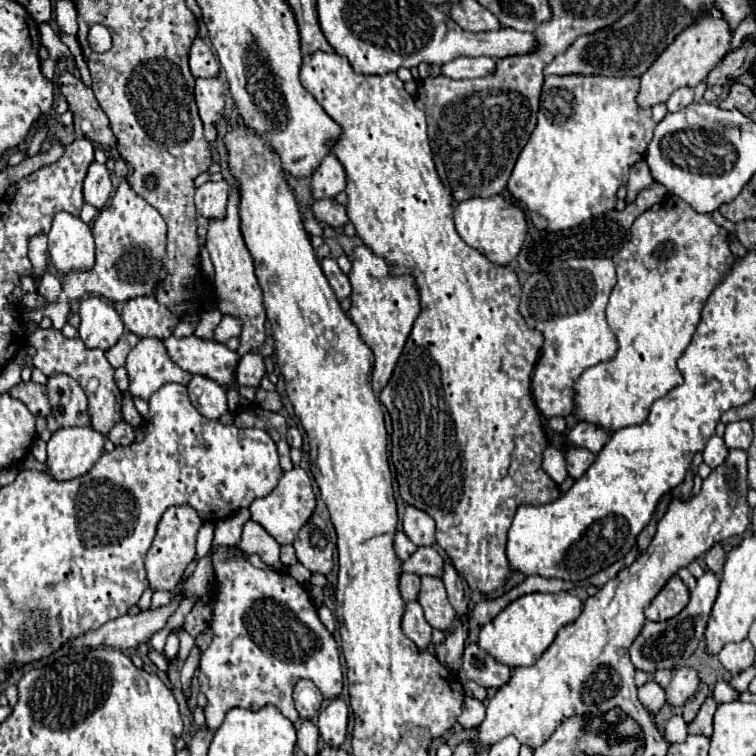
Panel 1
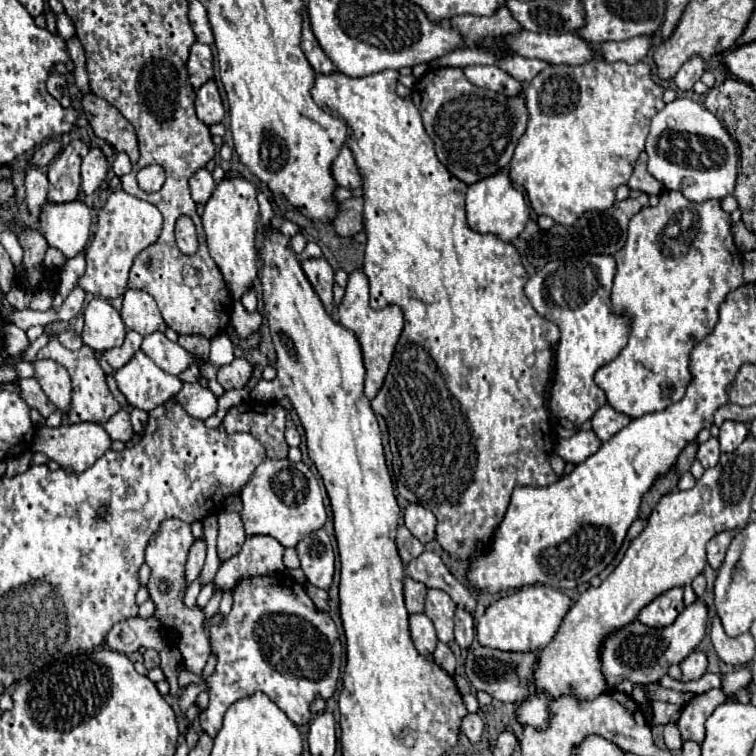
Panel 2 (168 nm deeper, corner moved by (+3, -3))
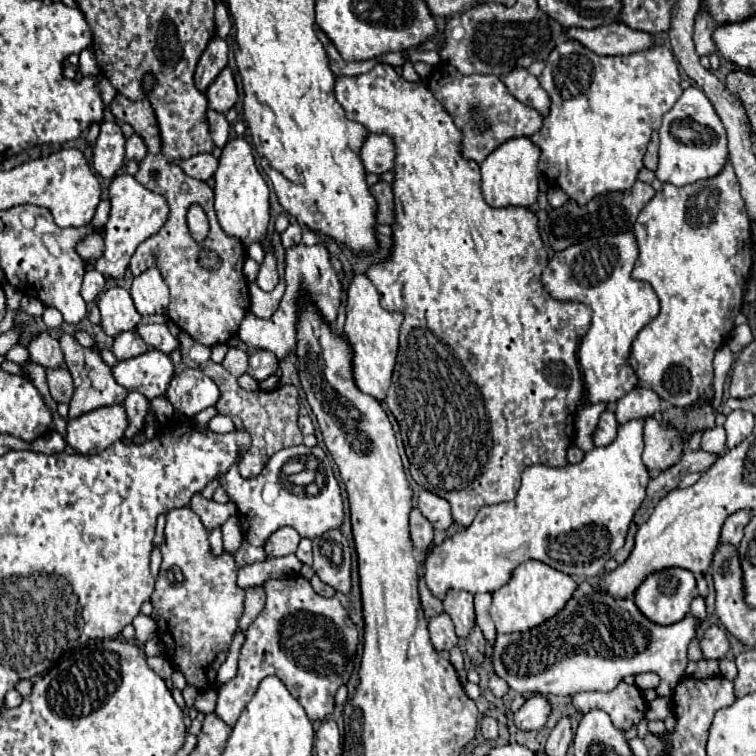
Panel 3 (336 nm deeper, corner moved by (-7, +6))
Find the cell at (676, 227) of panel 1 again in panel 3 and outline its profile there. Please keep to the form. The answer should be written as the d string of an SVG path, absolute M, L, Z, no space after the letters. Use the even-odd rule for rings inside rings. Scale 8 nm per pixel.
M726 163L722 173L692 185L676 187L664 183L654 199L640 211L634 223L634 235L640 257L634 265L632 277L654 287L662 309L660 315L634 339L630 365L638 375L638 387L656 391L658 397L670 405L690 407L712 389L714 351L728 341L734 329L734 317L742 311L744 285L748 283L752 269L752 229L732 165Z

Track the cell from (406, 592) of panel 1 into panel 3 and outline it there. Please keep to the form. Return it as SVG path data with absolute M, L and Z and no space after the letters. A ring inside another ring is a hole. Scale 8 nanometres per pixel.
M420 577L420 601L422 601L422 607L424 607L426 619L436 617L438 613L444 613L442 601L438 601L438 599L428 591L428 587L424 585L424 579L422 579L422 577Z

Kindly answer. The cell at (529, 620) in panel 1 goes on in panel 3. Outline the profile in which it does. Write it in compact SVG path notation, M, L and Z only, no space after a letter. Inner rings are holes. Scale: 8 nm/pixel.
M524 561L522 565L518 565L518 569L514 569L510 581L492 593L490 617L496 625L496 631L498 633L518 633L518 631L528 631L540 625L542 621L554 617L566 605L566 601L572 597L576 587L578 585L570 575L554 567L548 567L546 563Z

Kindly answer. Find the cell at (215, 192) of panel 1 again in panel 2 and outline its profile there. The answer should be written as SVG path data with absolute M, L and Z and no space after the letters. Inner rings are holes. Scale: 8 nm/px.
M206 168L198 170L198 172L190 178L190 194L192 194L192 200L194 200L196 204L208 202L208 198L212 196L212 190L214 190L214 188L216 188L216 182L214 182L212 174L210 174Z

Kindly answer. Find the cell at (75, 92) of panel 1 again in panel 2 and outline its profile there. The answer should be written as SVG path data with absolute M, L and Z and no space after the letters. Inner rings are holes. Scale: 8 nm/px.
M86 92L82 94L82 110L98 138L114 146L116 152L128 154L132 164L138 162L138 142L134 128L112 104L108 104L92 92Z

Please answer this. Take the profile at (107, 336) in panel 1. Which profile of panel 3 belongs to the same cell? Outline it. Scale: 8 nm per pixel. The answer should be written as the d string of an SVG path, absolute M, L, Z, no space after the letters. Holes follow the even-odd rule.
M110 287L100 293L98 307L102 313L102 329L106 335L120 335L124 331L134 331L142 315L136 311L130 293L122 287Z

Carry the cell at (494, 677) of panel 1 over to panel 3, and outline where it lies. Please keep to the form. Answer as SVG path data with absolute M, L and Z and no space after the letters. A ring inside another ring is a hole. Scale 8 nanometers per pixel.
M582 581L574 591L572 599L564 605L564 609L558 611L554 617L546 619L542 625L524 633L496 637L494 671L508 681L510 689L522 695L576 695L582 691L612 691L626 675L654 671L660 675L660 687L656 689L658 697L670 697L678 681L684 677L684 669L688 665L686 649L694 637L696 621L692 615L686 615L674 625L656 625L638 611L632 599L612 597L604 589L596 589L588 581Z

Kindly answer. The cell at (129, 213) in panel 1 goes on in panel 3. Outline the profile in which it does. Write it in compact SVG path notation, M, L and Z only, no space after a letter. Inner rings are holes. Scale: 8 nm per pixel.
M122 173L116 175L110 183L110 217L104 225L104 241L106 241L106 249L104 255L96 261L94 269L100 271L106 277L114 277L114 279L122 279L124 271L130 263L132 253L136 251L136 247L146 241L150 235L158 233L158 229L164 225L166 217L168 217L168 203L162 195L156 195L152 191L148 191L144 185L140 185L132 175Z

